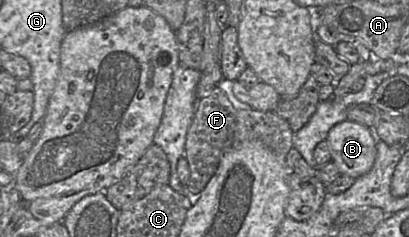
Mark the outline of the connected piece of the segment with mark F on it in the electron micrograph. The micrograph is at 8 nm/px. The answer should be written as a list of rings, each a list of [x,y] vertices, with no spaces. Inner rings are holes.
[[[215,86],[209,95],[199,99],[194,117],[187,131],[184,157],[187,159],[190,176],[189,191],[199,195],[217,171],[222,156],[230,149],[241,146],[245,141],[259,140],[270,148],[280,161],[286,161],[293,146],[294,132],[289,123],[274,111],[258,111],[248,104],[229,98],[221,88]]]

